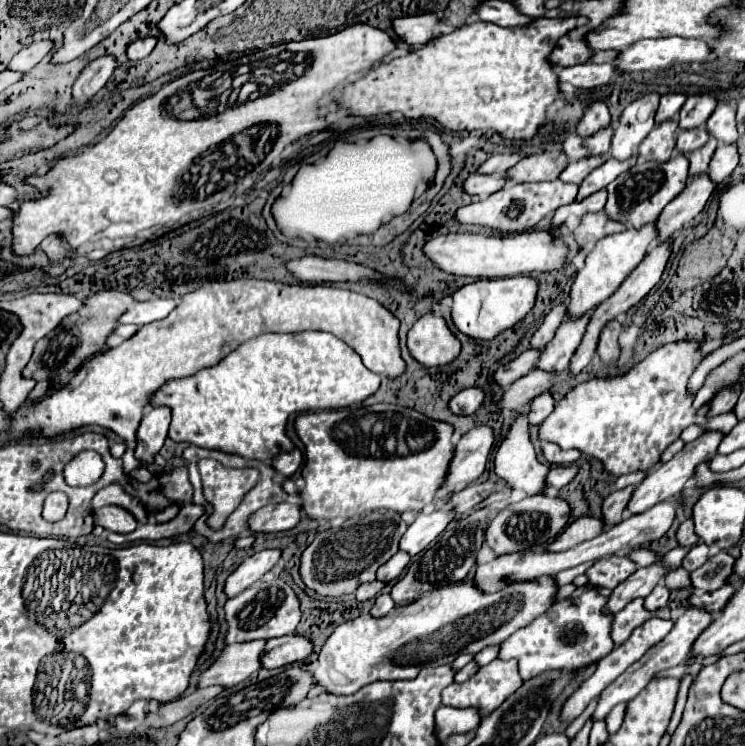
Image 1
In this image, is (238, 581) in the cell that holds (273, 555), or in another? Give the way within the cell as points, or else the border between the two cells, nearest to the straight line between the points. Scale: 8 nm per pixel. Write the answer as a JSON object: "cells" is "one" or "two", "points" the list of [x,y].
{"cells":"one","points":[[266,555]]}

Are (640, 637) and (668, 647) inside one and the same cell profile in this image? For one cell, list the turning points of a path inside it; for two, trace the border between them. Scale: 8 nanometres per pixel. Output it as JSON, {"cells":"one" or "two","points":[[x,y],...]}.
{"cells":"two","points":[[600,695],[609,684],[613,683],[613,680],[616,680],[631,664],[637,662],[653,644],[662,640],[671,631],[674,622]]}

